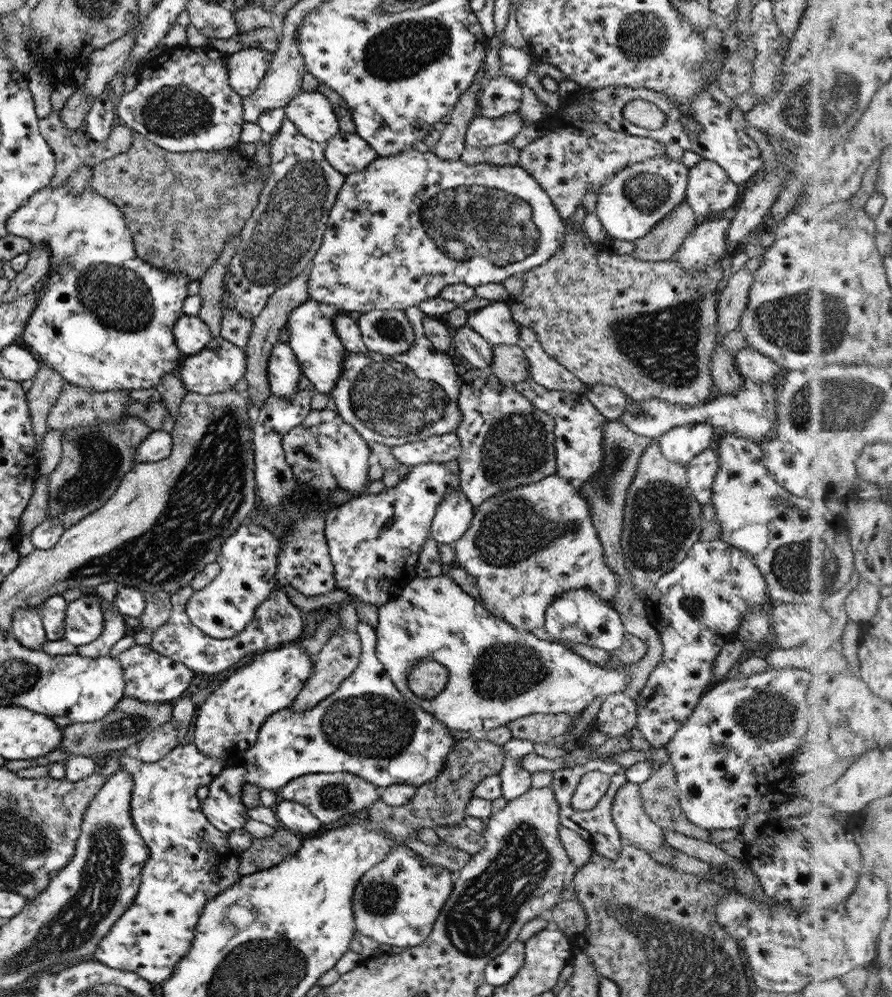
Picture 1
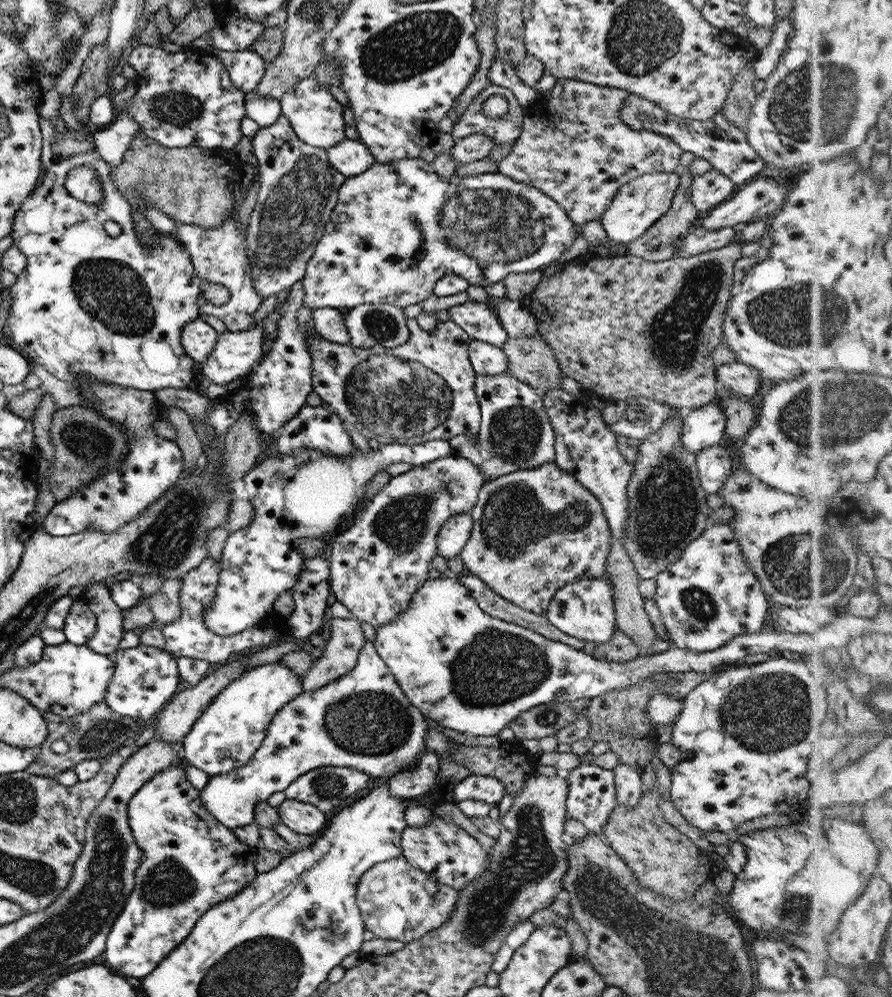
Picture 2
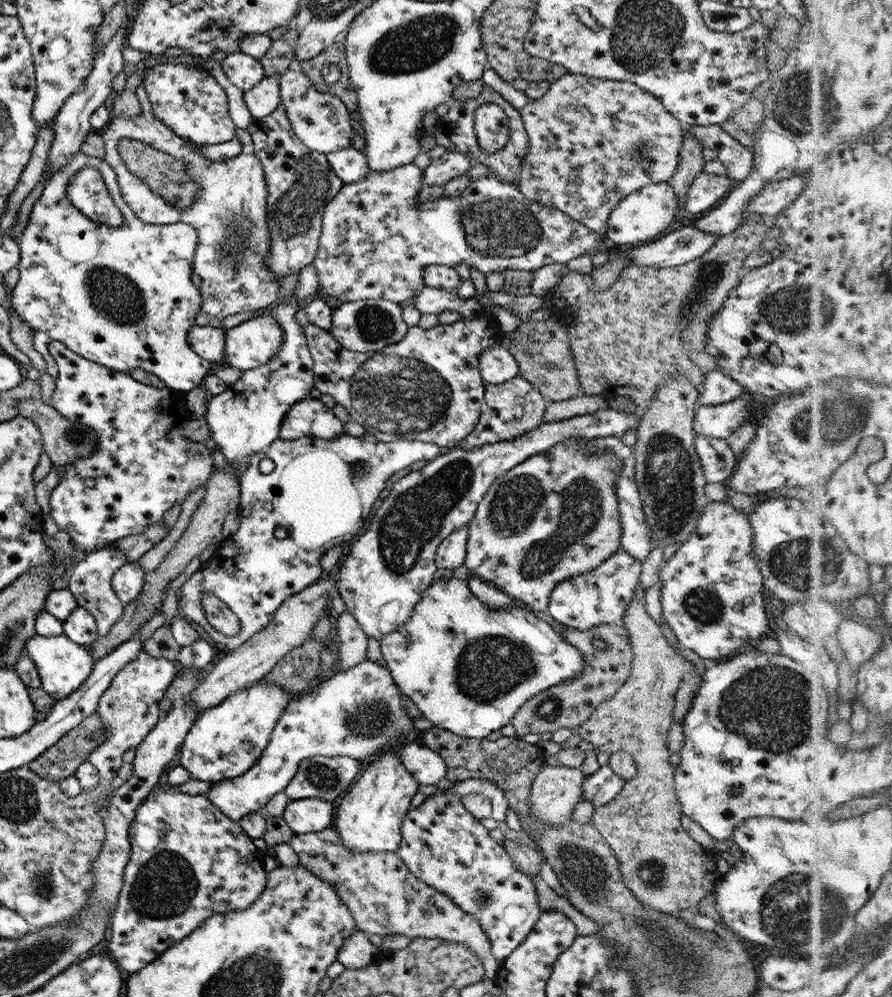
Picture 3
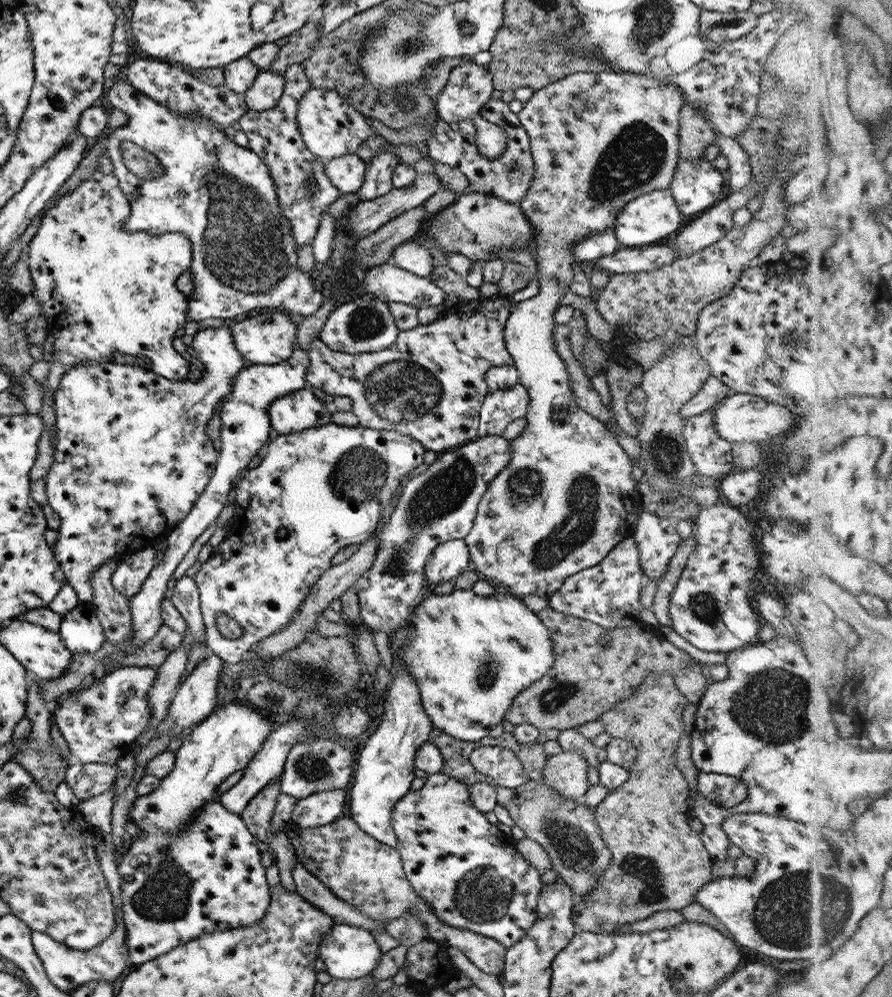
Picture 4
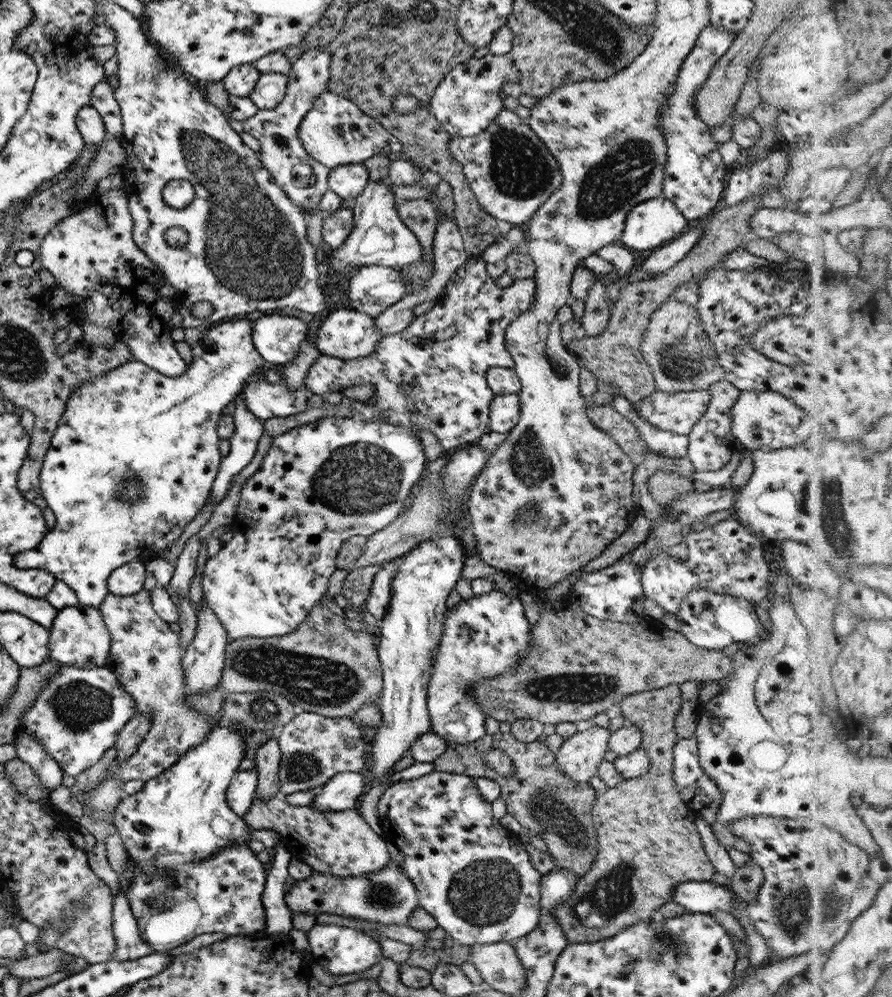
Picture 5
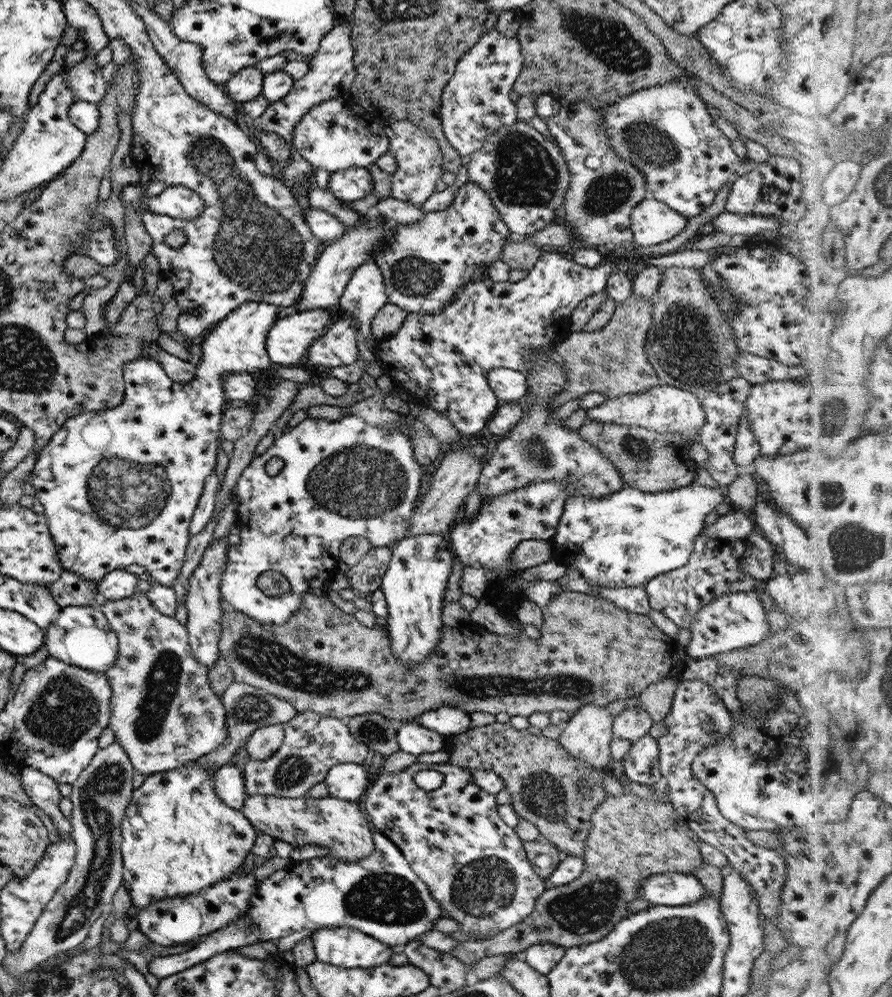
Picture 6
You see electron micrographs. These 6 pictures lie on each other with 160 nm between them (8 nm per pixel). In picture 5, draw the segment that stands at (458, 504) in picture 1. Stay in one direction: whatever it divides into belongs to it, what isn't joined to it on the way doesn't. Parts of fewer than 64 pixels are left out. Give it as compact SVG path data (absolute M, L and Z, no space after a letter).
M454 536L445 537L435 537L434 539L428 541L421 541L418 545L415 545L409 552L402 556L402 563L396 566L396 571L394 577L392 578L391 585L391 600L389 600L389 606L387 606L387 612L378 622L379 636L377 636L377 654L378 660L381 664L381 674L382 674L382 689L380 690L380 695L378 701L376 702L378 709L380 710L381 722L380 725L375 730L373 736L373 741L371 741L368 746L370 747L369 759L373 760L372 766L367 766L368 771L365 773L367 783L372 783L373 781L381 781L384 784L382 792L395 782L390 782L390 768L403 756L403 752L407 752L413 742L418 738L421 738L423 734L431 732L430 720L428 720L428 712L426 709L426 688L429 681L429 675L431 675L431 663L433 663L433 650L439 645L439 639L441 639L441 633L443 633L443 616L447 610L447 596L454 590L455 582L460 578L461 569L464 563L464 549L460 545L460 542Z

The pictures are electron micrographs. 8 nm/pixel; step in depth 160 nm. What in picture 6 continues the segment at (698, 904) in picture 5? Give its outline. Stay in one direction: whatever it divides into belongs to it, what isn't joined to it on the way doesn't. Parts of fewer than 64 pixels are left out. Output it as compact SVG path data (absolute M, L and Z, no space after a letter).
M663 871L643 880L638 896L652 905L681 906L694 903L706 892L691 874Z

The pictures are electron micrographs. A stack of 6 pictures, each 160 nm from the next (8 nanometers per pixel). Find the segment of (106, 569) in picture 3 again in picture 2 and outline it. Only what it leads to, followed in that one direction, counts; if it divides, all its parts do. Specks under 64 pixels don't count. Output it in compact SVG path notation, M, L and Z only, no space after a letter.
M91 581L81 585L80 600L95 614L95 633L85 644L93 653L112 656L123 631L122 610L111 600L105 582Z

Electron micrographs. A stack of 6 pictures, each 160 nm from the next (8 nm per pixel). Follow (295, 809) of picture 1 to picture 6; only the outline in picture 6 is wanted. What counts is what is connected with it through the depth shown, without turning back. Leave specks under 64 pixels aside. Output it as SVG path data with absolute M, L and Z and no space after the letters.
M344 762L329 767L323 782L328 796L346 801L356 801L366 792L372 772L366 764Z

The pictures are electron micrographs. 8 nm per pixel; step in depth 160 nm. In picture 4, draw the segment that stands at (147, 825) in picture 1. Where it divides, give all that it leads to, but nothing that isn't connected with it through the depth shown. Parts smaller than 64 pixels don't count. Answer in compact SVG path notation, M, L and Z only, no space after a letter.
M217 800L206 804L182 830L161 834L160 830L150 828L141 830L132 843L125 842L125 852L117 861L116 870L120 880L128 962L139 966L204 932L249 926L261 920L270 901L270 888L266 883L258 846L239 816L225 810Z

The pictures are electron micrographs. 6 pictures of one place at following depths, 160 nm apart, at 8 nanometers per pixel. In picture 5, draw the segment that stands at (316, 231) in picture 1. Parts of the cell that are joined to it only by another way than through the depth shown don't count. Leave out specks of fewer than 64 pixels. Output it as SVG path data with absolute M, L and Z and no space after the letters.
M327 45L303 51L299 58L290 64L290 71L285 74L286 91L281 102L271 107L271 110L257 110L250 118L241 122L243 132L251 134L259 142L259 151L256 152L258 160L272 176L274 184L279 186L283 194L306 216L317 208L318 200L328 191L326 182L329 169L313 161L305 153L297 137L297 130L314 98L326 91L331 63L332 54Z

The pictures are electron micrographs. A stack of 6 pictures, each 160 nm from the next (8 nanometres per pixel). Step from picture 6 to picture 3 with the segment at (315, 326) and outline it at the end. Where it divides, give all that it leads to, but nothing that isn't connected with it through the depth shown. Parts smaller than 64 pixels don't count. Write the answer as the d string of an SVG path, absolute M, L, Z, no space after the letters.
M261 314L224 331L224 366L241 372L265 364L280 349L283 331L271 314Z

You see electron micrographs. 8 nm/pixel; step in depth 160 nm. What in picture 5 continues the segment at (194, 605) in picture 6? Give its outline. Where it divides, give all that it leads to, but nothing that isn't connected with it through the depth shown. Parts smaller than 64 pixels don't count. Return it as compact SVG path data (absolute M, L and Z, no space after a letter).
M202 602L196 611L196 628L193 640L186 644L185 654L180 658L181 672L184 676L184 693L205 692L215 685L219 685L220 676L223 674L225 664L225 645L228 638L225 636L225 628L215 618L215 613Z

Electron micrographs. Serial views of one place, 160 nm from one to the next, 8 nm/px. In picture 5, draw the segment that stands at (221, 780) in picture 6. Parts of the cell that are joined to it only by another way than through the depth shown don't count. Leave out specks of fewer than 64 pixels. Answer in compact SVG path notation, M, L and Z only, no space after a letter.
M252 764L249 770L237 770L225 789L227 806L240 817L249 810L256 792L256 770Z

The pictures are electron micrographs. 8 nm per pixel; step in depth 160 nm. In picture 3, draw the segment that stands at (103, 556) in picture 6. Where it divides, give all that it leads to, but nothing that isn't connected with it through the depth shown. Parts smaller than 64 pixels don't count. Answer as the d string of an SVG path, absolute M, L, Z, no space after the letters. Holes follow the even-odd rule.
M193 325L187 333L186 339L190 349L197 353L203 360L222 362L224 358L224 329L214 328L209 325ZM51 341L48 344L48 351L53 357L57 367L57 373L54 376L54 390L51 398L49 399L49 404L61 415L63 418L70 420L71 422L80 422L81 424L86 424L94 430L96 436L95 450L91 451L88 457L79 457L75 459L71 464L65 465L63 472L60 473L59 479L55 488L51 491L49 495L48 505L50 511L49 516L53 518L53 522L58 526L59 529L64 530L74 548L76 550L84 550L84 552L93 552L102 549L104 546L108 546L111 540L119 540L125 536L131 536L132 534L141 534L147 526L157 522L163 516L163 512L168 508L171 508L173 504L177 502L182 502L190 492L193 492L202 484L206 484L209 477L214 473L215 468L213 463L211 463L211 457L205 449L205 445L200 442L192 441L188 439L182 428L185 427L185 401L183 394L179 391L173 391L165 388L153 388L147 384L138 382L129 376L129 374L123 374L122 372L108 369L106 366L101 366L87 360L86 358L81 358L77 354L67 350L64 344L57 341Z

